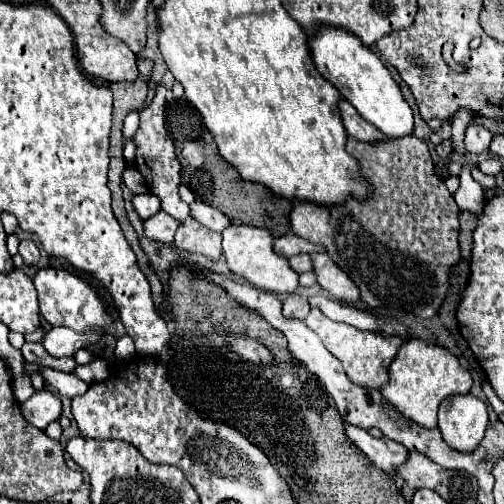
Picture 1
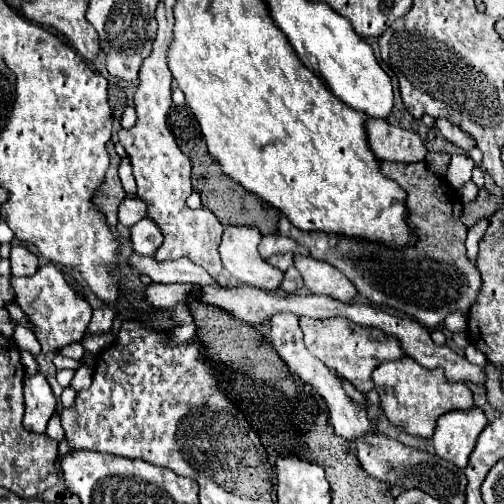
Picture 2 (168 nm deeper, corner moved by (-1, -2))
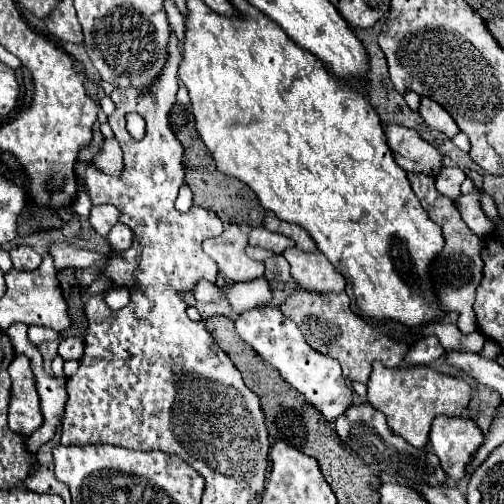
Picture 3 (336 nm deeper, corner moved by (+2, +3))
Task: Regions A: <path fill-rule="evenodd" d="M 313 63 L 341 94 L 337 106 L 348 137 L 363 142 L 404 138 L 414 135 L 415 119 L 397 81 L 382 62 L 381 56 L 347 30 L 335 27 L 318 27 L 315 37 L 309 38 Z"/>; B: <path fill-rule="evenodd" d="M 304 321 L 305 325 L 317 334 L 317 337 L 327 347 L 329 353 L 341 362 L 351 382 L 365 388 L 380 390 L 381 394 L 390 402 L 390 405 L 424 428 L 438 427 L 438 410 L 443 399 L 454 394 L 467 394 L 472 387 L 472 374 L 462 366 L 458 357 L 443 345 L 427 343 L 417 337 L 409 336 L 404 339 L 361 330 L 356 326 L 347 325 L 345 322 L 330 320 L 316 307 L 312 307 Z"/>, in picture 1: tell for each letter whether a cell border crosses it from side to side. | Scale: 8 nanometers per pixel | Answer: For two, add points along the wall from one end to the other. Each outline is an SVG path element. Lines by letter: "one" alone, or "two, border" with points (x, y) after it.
A: two, border (342, 97), (364, 118), (386, 138)
B: two, border (404, 339), (388, 365), (388, 380), (379, 389)

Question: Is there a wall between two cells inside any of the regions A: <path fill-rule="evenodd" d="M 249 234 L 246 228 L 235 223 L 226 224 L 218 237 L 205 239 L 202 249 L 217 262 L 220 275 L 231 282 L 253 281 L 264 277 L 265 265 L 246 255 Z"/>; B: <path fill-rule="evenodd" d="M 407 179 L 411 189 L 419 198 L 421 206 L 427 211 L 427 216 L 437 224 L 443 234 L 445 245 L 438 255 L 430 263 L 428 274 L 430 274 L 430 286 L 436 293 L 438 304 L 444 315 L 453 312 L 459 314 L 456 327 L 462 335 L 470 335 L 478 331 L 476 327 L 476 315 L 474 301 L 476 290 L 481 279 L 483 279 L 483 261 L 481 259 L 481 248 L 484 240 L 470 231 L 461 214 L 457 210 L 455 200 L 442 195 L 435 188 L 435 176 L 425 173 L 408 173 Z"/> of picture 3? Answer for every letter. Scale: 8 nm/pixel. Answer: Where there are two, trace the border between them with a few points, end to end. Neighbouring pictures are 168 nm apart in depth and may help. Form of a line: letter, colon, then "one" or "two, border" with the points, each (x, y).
A: one
B: one

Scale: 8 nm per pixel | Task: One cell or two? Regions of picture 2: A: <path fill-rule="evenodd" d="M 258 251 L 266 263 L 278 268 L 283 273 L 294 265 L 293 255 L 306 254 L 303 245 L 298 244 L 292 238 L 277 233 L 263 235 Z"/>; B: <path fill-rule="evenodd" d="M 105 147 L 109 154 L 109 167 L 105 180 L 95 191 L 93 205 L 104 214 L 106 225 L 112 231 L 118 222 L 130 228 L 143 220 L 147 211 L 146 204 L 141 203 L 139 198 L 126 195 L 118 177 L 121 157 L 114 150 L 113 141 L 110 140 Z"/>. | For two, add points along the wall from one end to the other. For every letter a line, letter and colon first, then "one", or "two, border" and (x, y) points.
A: two, border (293, 254), (282, 252), (267, 255), (264, 258)
B: two, border (127, 196), (118, 204), (116, 215), (118, 221)

